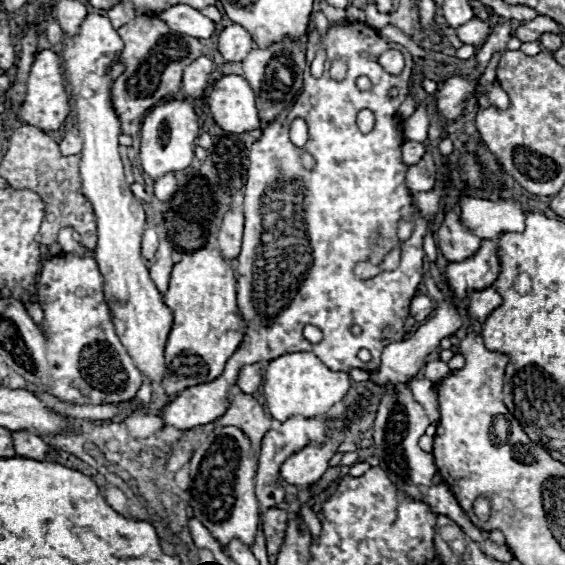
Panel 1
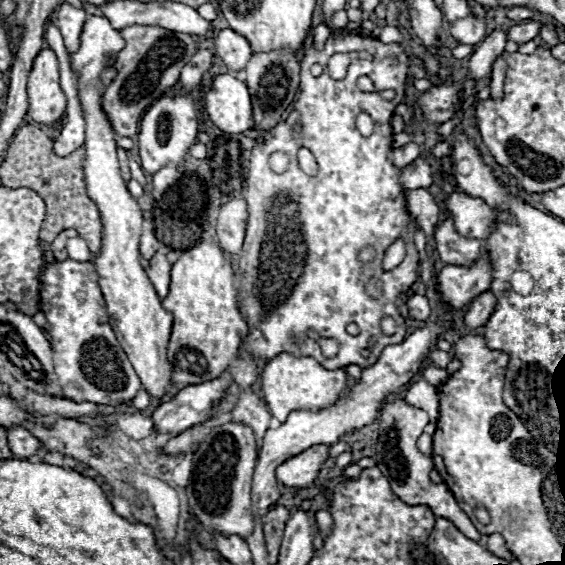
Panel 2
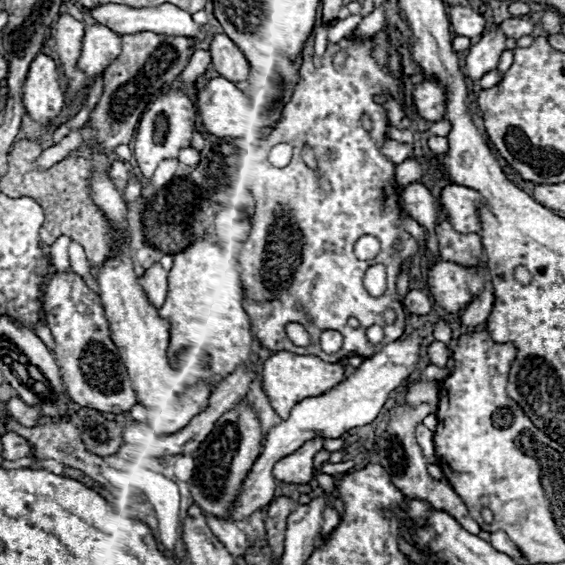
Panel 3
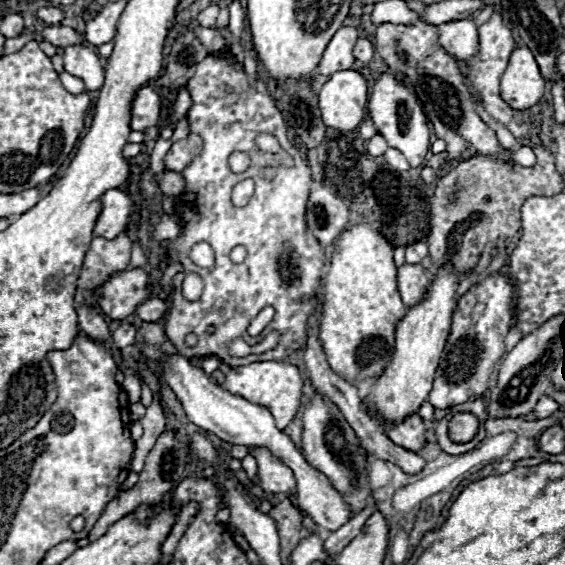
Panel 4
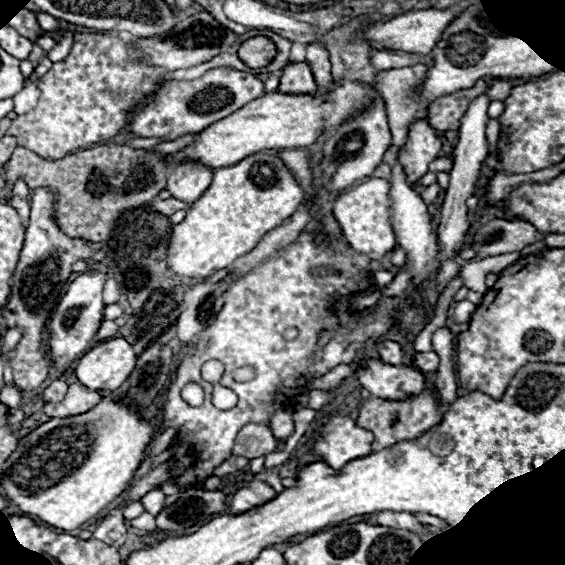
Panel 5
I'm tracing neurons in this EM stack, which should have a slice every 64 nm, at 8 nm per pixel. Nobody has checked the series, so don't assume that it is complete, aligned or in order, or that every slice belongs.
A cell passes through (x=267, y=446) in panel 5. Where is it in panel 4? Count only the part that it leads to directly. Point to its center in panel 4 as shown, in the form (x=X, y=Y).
(x=181, y=153)

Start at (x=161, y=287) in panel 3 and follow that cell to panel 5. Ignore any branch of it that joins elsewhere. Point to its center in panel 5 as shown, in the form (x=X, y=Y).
(x=188, y=180)

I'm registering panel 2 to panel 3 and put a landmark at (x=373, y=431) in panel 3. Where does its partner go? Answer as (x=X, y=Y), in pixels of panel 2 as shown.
(x=371, y=437)

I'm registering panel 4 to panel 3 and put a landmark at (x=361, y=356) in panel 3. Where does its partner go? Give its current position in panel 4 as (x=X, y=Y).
(x=205, y=362)

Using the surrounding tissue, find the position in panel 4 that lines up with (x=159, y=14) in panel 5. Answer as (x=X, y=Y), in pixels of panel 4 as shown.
(x=559, y=384)

